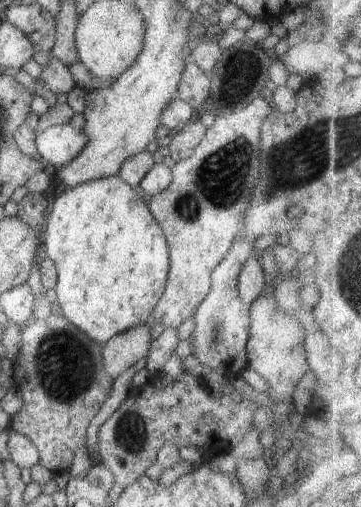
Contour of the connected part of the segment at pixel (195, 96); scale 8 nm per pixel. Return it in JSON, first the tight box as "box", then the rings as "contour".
{"box":[177,60,209,110],"contour":[[[191,60],[185,64],[181,82],[178,86],[177,96],[197,110],[201,102],[209,96],[209,78],[207,74],[195,61]]]}

